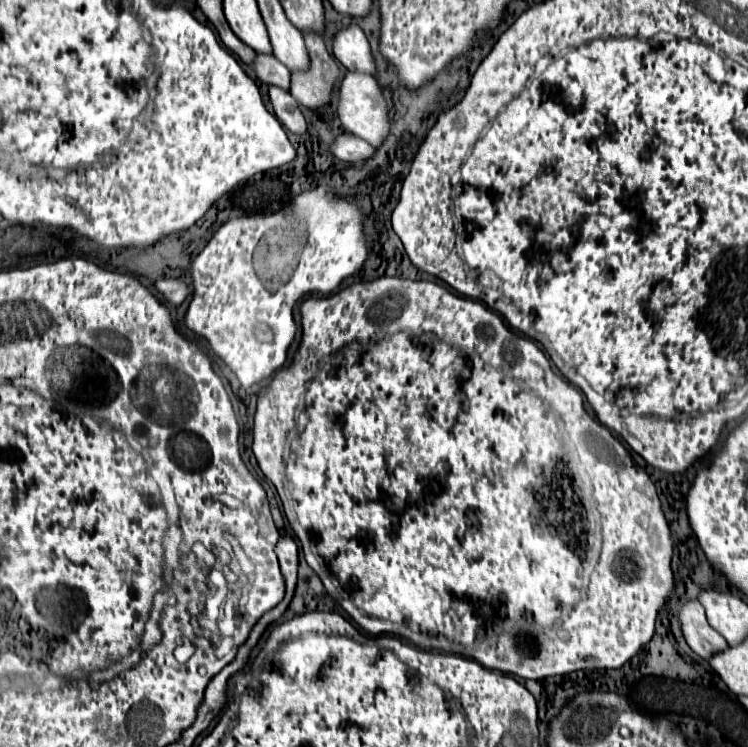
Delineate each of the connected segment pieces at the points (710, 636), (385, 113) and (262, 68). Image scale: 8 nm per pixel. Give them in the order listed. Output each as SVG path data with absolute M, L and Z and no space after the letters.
M689 601L681 607L681 627L687 645L703 659L729 647L727 641L707 623L705 609L699 601Z
M347 71L345 79L341 81L337 99L339 99L339 107L337 107L339 119L341 119L343 127L349 133L369 141L373 147L381 147L389 135L389 109L387 109L387 103L385 103L385 97L383 97L383 91L381 91L381 85L377 83L377 79L373 79L371 75L365 75L365 73Z
M259 53L257 59L255 59L255 63L253 63L251 67L253 67L257 79L263 81L265 85L277 85L277 87L289 91L291 73L289 73L289 69L287 69L283 63L279 63L273 55L261 55L261 53Z

